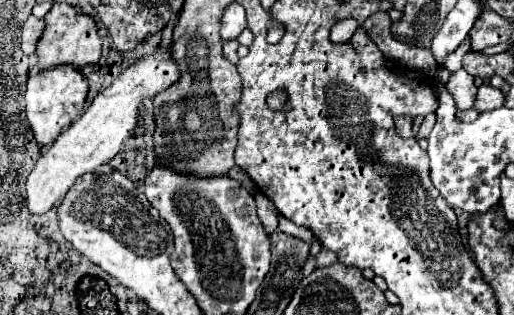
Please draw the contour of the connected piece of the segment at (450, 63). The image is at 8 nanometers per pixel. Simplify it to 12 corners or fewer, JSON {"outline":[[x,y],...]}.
{"outline":[[469,37],[445,59],[445,67],[455,73],[461,69],[465,51],[471,49]]}

